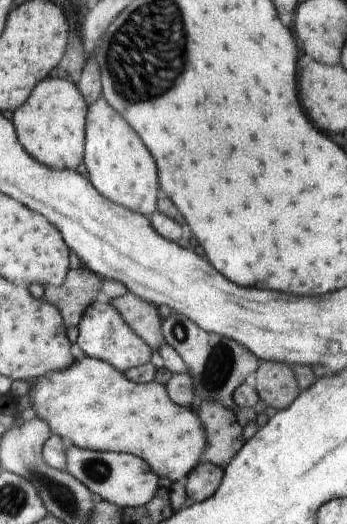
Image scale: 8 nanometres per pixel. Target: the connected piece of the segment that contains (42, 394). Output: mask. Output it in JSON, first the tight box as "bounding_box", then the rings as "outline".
{"bounding_box":[27,357,206,482],"outline":[[[85,357],[75,359],[66,370],[46,372],[38,378],[27,395],[31,403],[30,415],[44,420],[51,434],[60,438],[69,438],[74,446],[100,452],[128,453],[144,460],[152,472],[160,478],[178,482],[184,478],[199,462],[206,448],[206,432],[200,418],[192,408],[178,406],[170,400],[164,384],[152,381],[134,383],[104,360]]]}

